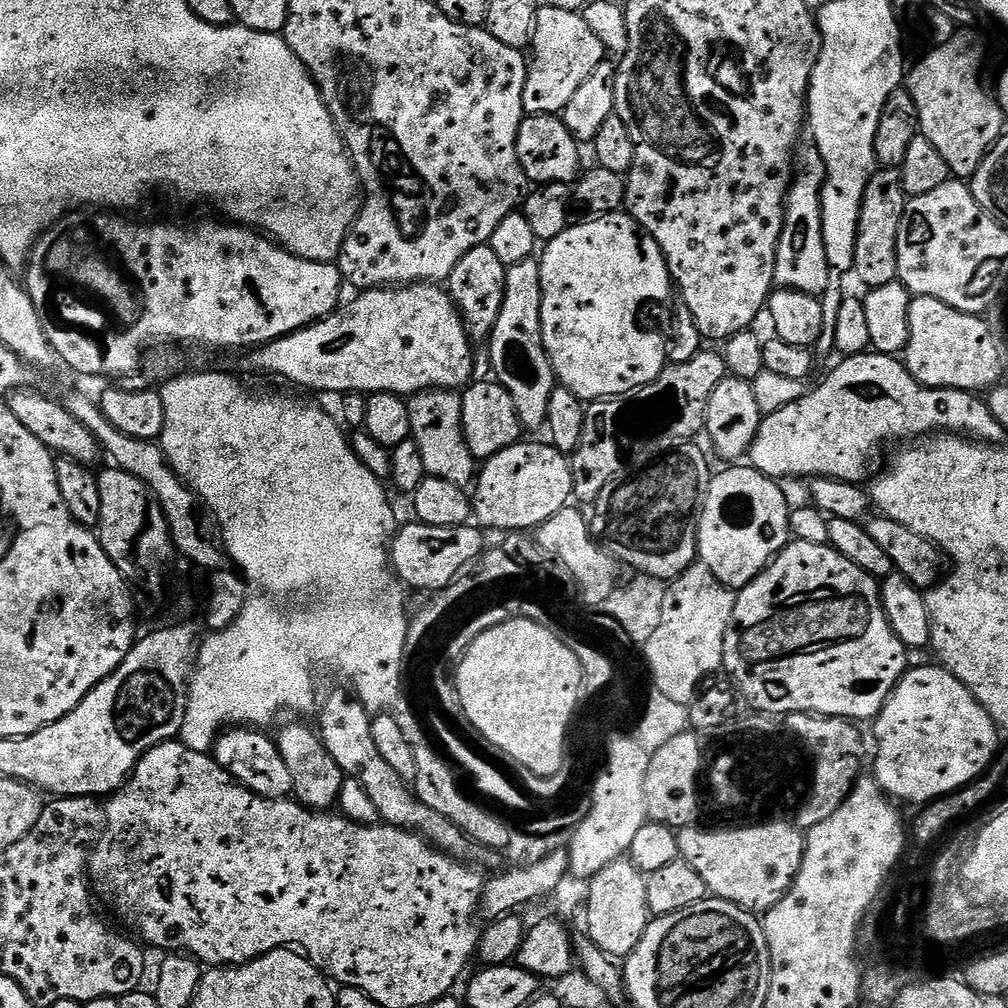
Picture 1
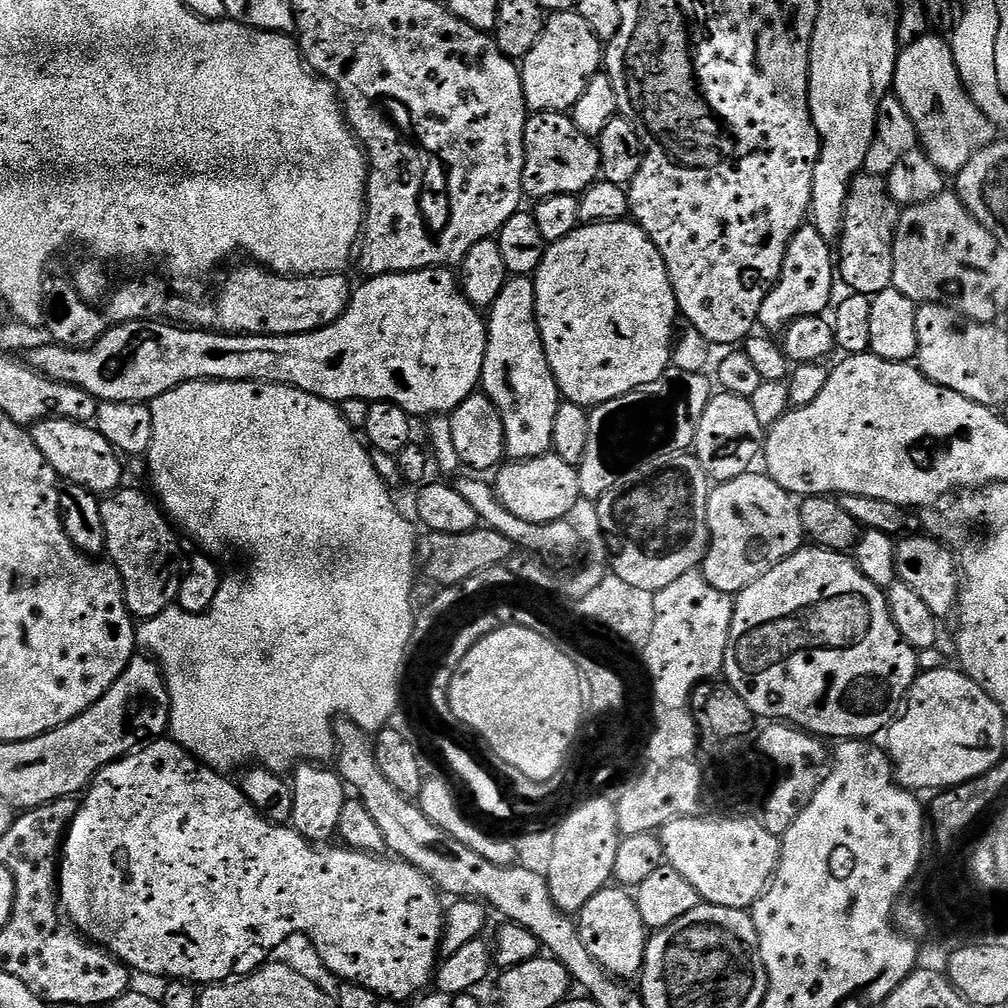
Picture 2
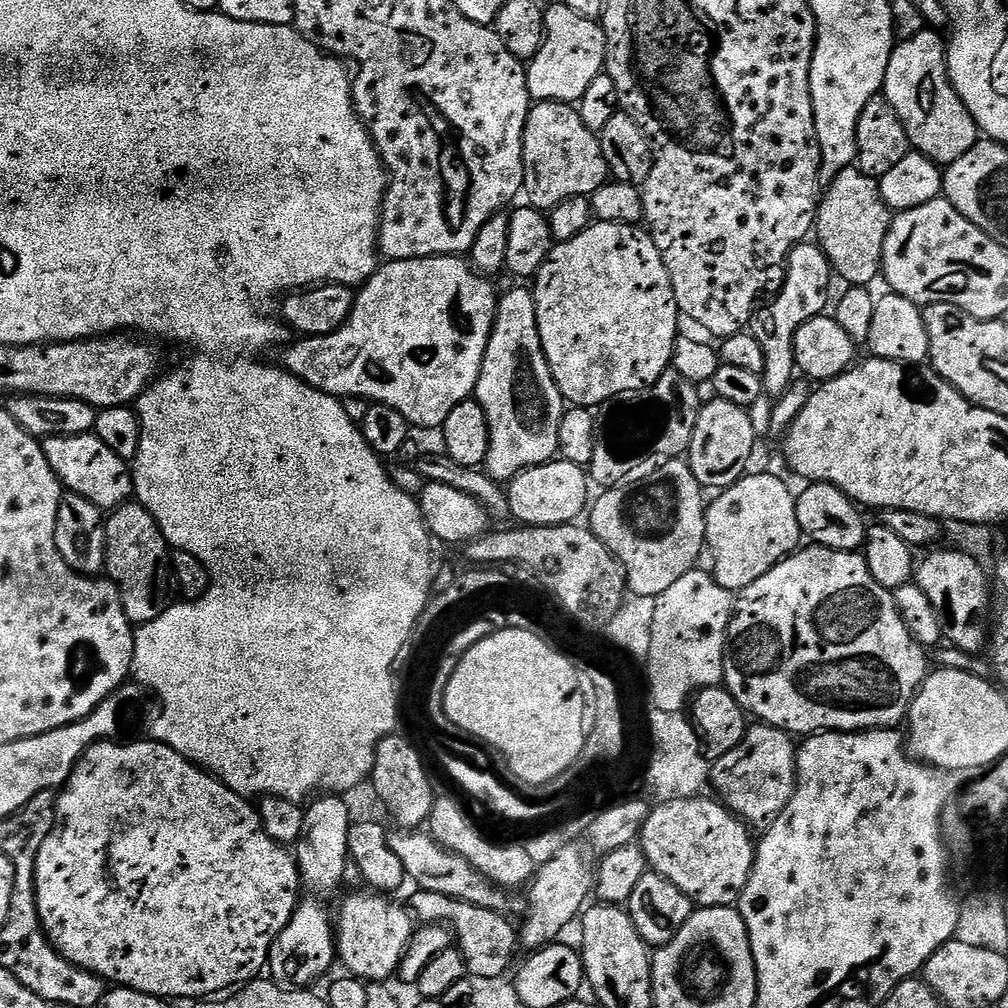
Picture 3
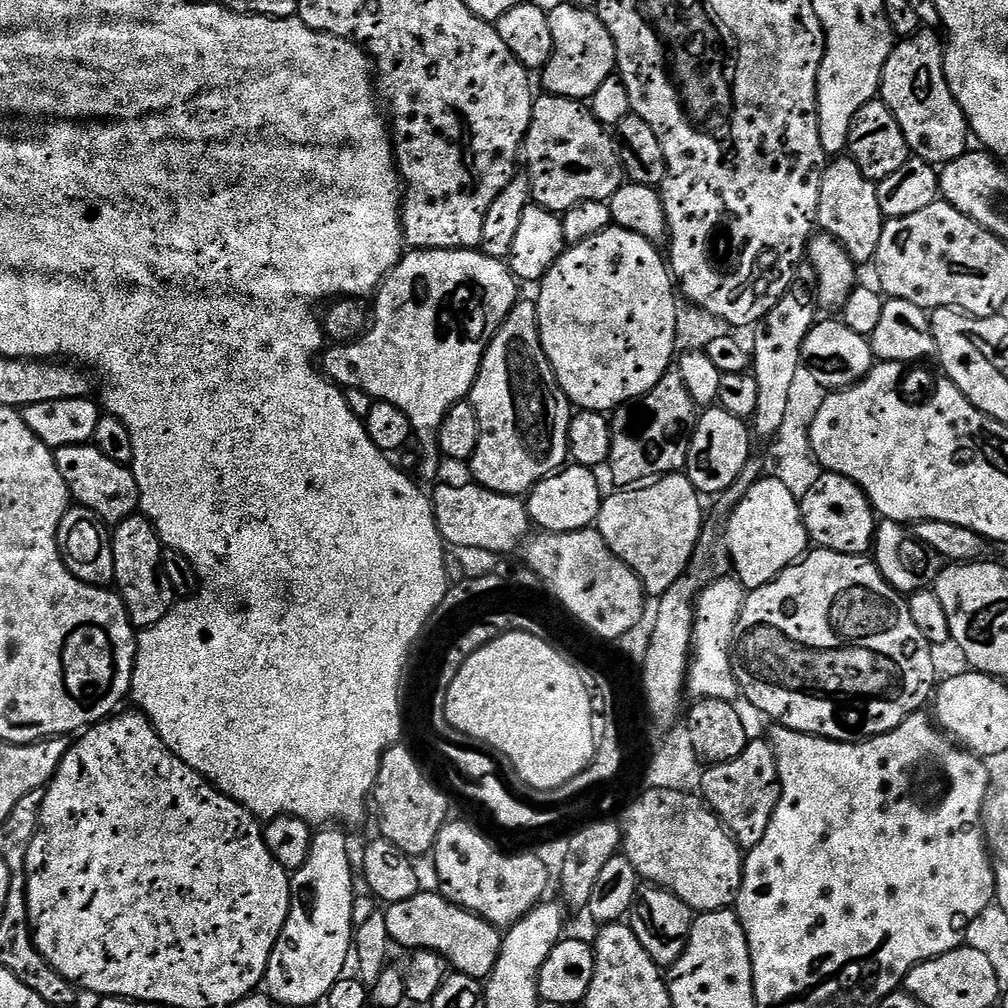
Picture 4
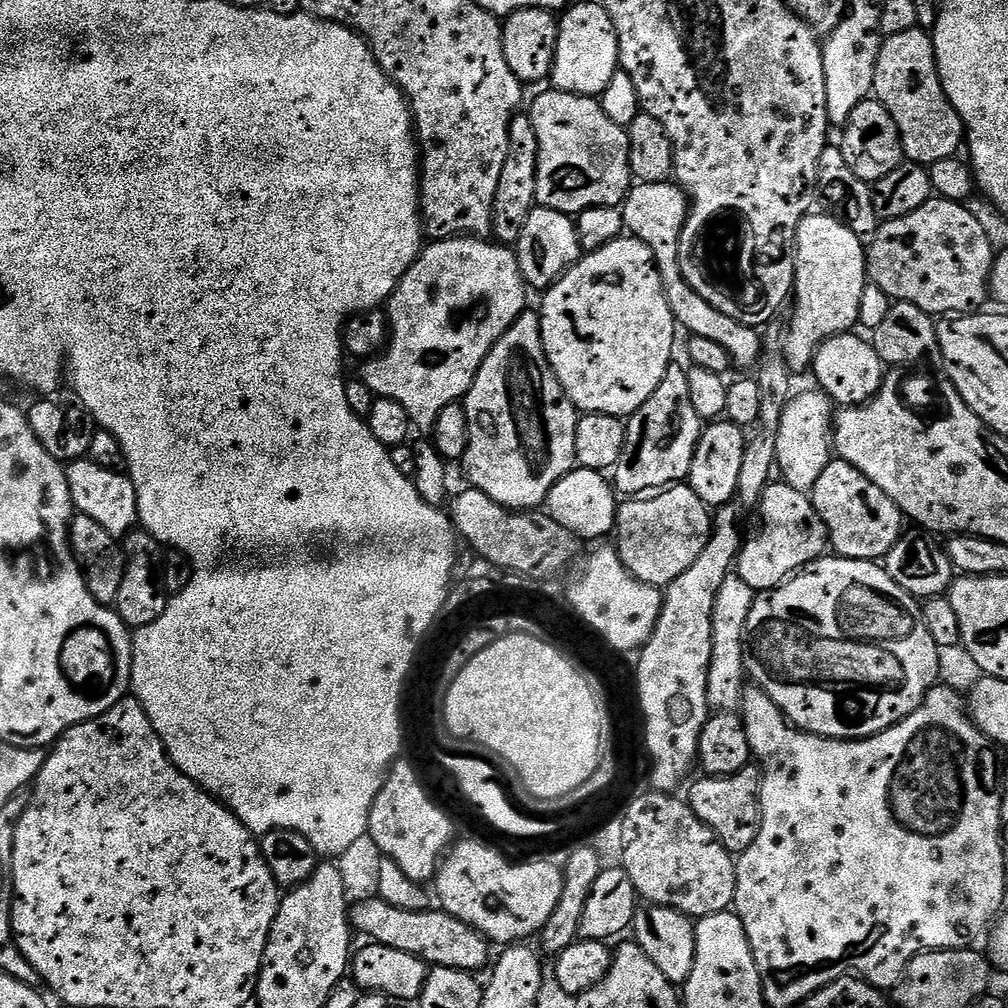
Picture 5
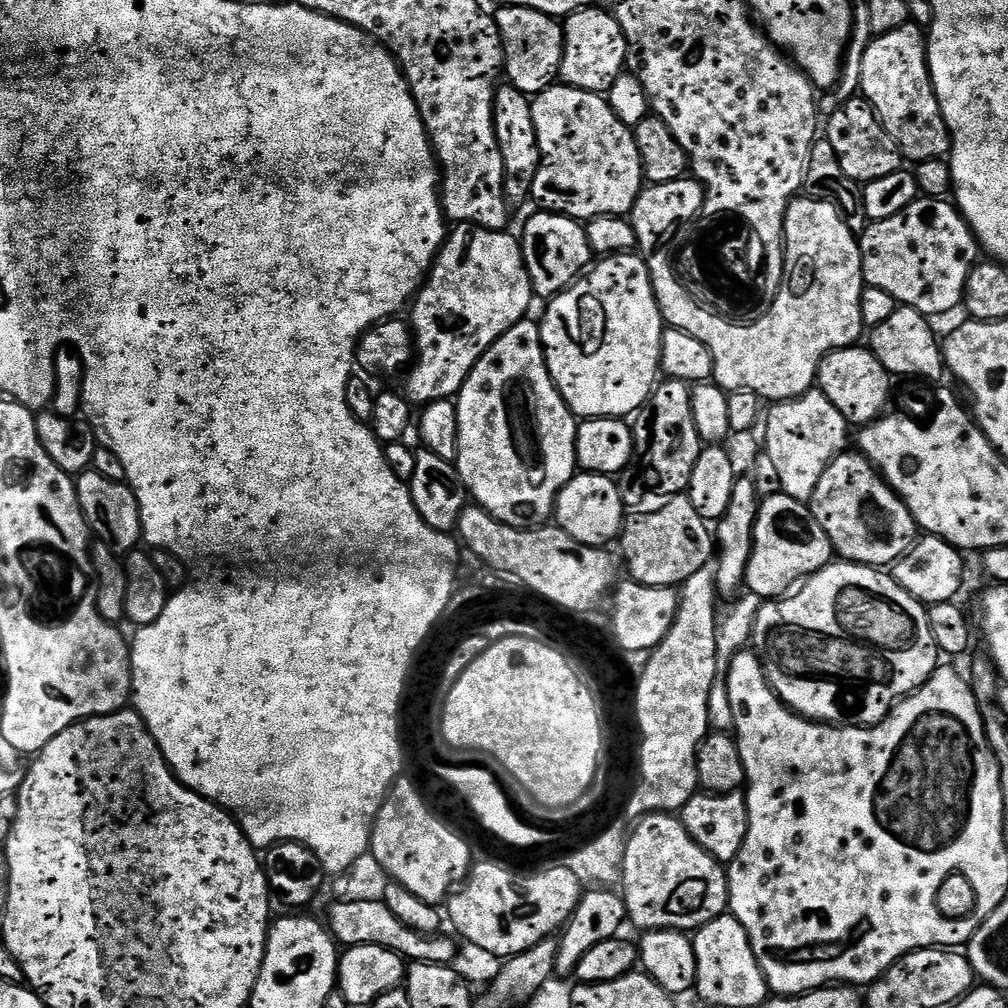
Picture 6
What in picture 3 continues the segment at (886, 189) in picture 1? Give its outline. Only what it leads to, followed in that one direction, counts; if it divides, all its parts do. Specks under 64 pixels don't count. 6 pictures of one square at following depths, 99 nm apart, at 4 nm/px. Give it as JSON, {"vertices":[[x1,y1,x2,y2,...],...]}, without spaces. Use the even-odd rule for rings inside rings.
{"vertices":[[844,166,837,172,840,173,836,181,829,188,827,185,816,209,814,236,820,247,827,252,835,275,839,279,841,276,845,285,868,286,875,276,881,275,884,243,892,228,894,212,880,193,877,177,867,176,856,166]]}

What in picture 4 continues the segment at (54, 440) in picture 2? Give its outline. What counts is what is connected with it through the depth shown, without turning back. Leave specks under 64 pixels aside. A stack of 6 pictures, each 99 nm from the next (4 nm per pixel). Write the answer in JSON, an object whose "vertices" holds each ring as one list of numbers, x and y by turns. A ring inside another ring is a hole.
{"vertices":[[95,443,78,446,62,446,55,449,58,474,66,482,71,499,81,508,94,510,101,520,109,526,115,526,127,516,137,515,140,506,140,491,131,467,106,458]]}

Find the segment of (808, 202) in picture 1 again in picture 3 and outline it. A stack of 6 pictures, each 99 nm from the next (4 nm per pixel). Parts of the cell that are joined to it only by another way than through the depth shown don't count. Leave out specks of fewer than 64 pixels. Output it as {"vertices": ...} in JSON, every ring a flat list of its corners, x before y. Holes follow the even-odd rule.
{"vertices":[[816,242,797,244,788,255,788,267,784,277,784,286,771,301,772,332,760,336,760,345,766,354,764,367,764,391,769,397,780,396,792,384,792,375,797,375,794,338,796,332,810,318,821,315,828,304,828,287,834,281,834,269,828,260,828,254]]}

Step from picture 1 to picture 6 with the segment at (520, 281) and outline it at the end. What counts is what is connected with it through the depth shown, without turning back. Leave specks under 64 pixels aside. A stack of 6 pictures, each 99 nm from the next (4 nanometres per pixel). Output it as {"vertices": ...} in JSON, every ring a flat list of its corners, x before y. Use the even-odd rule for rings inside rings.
{"vertices":[[525,318,506,330,482,354,455,397,458,414,458,450,455,465,460,481,473,501,489,514,521,530,540,526,553,515,556,495,577,475,577,416,569,410,550,378,539,323]]}

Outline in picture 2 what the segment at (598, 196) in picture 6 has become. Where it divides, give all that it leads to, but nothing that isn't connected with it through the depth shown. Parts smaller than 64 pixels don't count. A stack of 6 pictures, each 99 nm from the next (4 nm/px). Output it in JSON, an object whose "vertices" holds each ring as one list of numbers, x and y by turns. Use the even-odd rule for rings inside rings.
{"vertices":[[532,112,526,122,526,130,524,131,524,195,533,201,545,200,547,196,557,196,558,194,583,194,588,187,597,183,601,179,600,171,600,150,597,141,593,137,582,134,582,130,578,130,578,126,572,121,571,115,562,112]]}

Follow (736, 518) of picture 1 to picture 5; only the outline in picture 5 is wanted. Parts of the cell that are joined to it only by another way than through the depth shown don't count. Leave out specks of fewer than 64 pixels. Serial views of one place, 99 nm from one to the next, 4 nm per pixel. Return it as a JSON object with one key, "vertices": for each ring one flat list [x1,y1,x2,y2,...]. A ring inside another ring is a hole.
{"vertices":[[783,482,769,483,760,498,759,512,760,521,757,522,756,529,749,536,747,534,734,565,735,575,739,576,742,582,746,582,746,586,750,586,757,594,780,587,785,580,795,576,807,564,813,564,815,560,819,560,829,547,824,524,819,514,812,508,809,493,794,490]]}

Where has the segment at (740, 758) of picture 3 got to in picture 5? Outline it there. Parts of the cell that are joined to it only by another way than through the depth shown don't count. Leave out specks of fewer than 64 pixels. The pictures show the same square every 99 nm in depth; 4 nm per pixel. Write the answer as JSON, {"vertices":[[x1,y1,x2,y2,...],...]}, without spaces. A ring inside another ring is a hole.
{"vertices":[[749,766,733,776,701,775,701,780,691,781,692,789,686,793,688,805,698,814,700,821,710,830,722,847,733,854,739,854,754,846,760,829,760,781,759,767]]}

